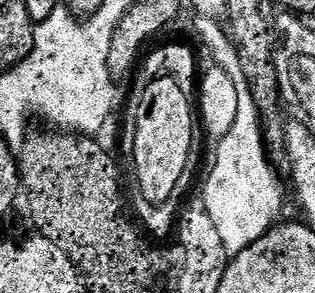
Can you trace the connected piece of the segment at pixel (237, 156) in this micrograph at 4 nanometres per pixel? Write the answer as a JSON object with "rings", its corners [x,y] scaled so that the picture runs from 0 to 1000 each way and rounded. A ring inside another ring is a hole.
{"rings":[[[746,232],[730,249],[752,300],[752,410],[727,457],[692,474],[683,556],[657,594],[657,625],[644,635],[638,672],[663,737],[689,771],[714,860],[743,874],[790,846],[790,833],[803,833],[829,805],[841,805],[889,754],[898,635],[873,597],[876,570],[835,491],[835,433],[822,413],[816,355],[778,273],[778,246]]]}

